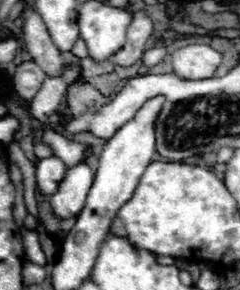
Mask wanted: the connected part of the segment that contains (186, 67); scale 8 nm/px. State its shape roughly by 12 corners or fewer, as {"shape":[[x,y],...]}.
{"shape":[[210,45],[172,53],[178,77],[214,77],[222,55]]}

